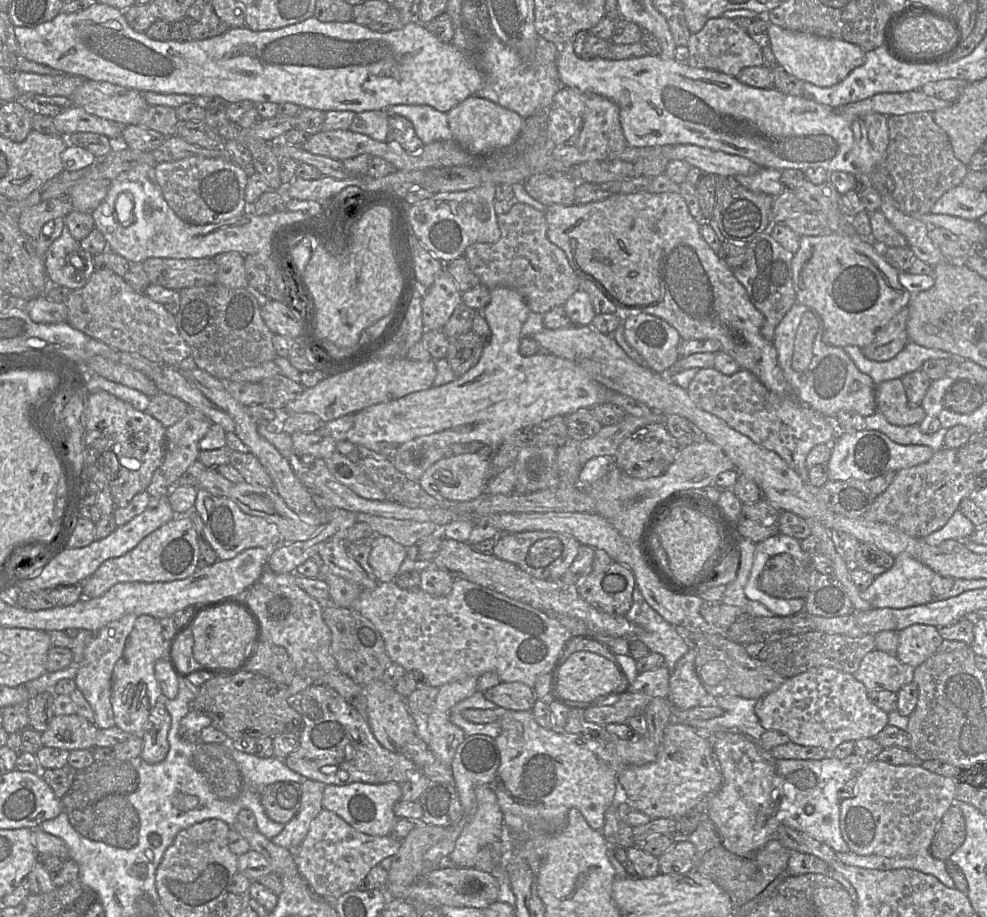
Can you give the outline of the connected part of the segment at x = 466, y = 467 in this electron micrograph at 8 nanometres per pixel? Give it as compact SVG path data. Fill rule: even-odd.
M465 453L440 459L418 480L429 495L454 501L468 501L481 495L489 481L490 459L477 453Z

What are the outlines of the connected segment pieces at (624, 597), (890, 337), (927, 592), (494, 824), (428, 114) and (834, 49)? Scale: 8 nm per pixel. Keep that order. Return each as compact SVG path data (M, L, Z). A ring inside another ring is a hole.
M617 561L600 573L591 572L577 584L581 597L596 609L625 616L632 604L636 580L631 569Z
M908 306L896 314L873 342L861 348L863 355L872 361L882 362L892 359L908 343L906 321Z
M900 554L895 557L894 565L886 572L876 576L872 584L864 591L860 591L860 597L870 603L872 608L896 608L902 609L933 600L931 580L935 572L909 554Z
M491 785L477 786L475 795L477 811L448 856L448 861L456 867L474 868L479 851L502 835L503 813Z
M392 105L385 110L389 115L400 115L411 121L424 144L440 140L453 140L448 125L448 113L429 105Z
M770 24L766 33L777 65L794 77L819 87L830 87L842 80L865 62L866 52L856 44L834 38L825 38L804 32L790 31Z

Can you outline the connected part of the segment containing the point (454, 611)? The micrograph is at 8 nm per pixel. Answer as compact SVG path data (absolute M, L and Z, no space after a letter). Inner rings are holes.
M454 579L452 590L446 596L432 596L420 588L402 589L397 586L395 581L377 583L376 587L371 591L361 591L359 597L353 601L349 608L359 612L374 624L382 636L391 662L399 664L406 672L411 670L420 671L425 678L426 684L436 688L468 677L480 677L483 673L491 671L497 673L502 682L521 682L533 689L537 677L550 671L562 643L572 634L557 619L549 616L544 611L536 609L525 602L510 598L503 593L463 579Z

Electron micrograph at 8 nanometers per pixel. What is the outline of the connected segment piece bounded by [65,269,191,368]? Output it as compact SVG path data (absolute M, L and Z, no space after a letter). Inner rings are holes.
M109 269L94 270L84 287L69 293L65 305L68 310L67 322L72 327L116 350L137 354L154 363L177 368L182 360L191 356L189 345L179 334L175 316L145 293L135 292L124 278Z

